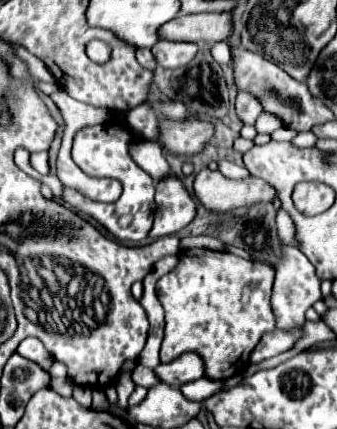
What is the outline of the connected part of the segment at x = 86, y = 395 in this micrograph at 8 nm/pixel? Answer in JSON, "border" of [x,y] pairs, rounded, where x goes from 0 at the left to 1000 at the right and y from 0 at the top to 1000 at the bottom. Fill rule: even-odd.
{"border":[[[220,900],[220,932],[243,942],[249,951],[267,951],[273,944],[273,909],[249,900]]]}

